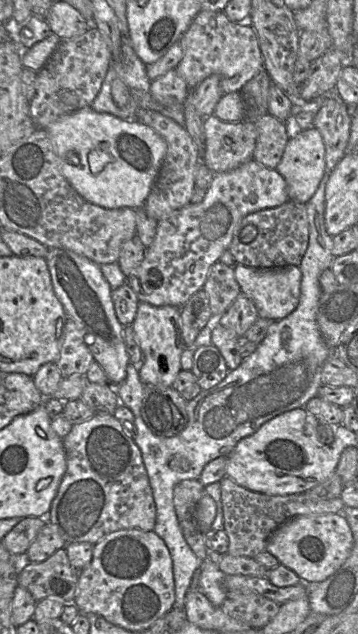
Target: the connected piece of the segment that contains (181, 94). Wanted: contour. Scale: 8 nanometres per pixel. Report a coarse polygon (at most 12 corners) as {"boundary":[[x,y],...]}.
{"boundary":[[176,69],[151,81],[153,99],[183,109],[190,89]]}

